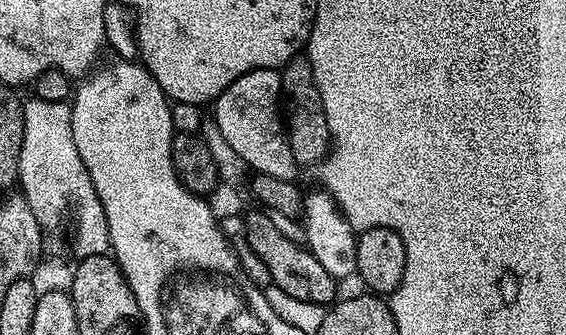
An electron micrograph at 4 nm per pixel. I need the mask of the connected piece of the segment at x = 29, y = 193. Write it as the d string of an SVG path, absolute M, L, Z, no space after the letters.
M29 98L22 108L24 139L21 140L18 160L18 187L37 222L43 230L58 228L68 210L76 209L74 215L74 249L79 258L105 256L111 245L108 235L107 216L103 204L92 186L91 176L84 167L72 135L71 104Z

